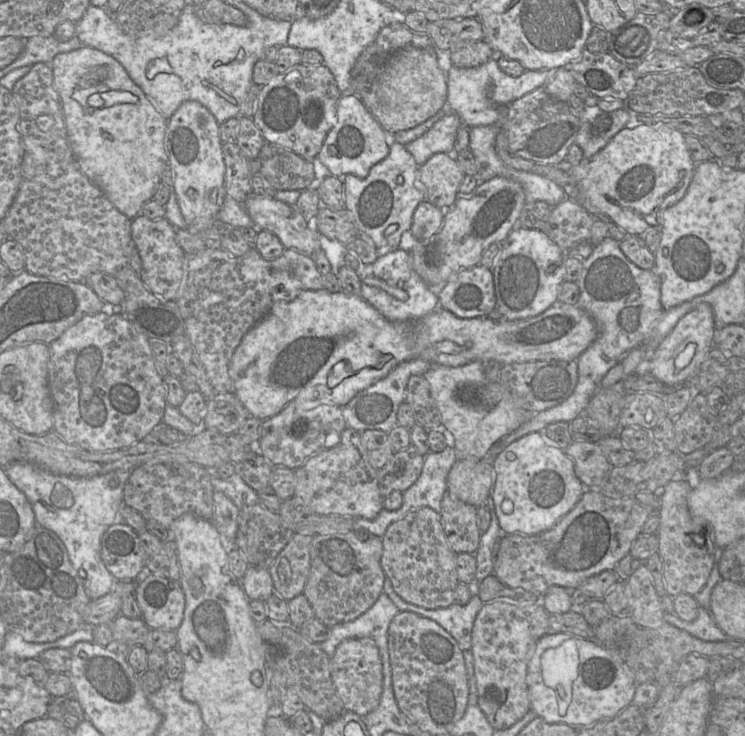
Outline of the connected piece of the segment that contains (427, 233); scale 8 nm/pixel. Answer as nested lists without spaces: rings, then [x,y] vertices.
[[[427,200],[418,204],[410,227],[413,236],[419,241],[432,241],[443,225],[444,211]]]

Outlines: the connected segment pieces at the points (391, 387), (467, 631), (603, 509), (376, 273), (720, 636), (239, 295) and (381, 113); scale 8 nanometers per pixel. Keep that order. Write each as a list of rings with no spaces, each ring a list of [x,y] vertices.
[[[412,359],[398,364],[388,375],[356,394],[342,408],[346,425],[356,431],[378,429],[389,433],[398,425],[397,411],[405,401],[405,390],[409,378],[423,375],[431,367],[431,363],[422,359]]]
[[[385,577],[383,591],[399,611],[414,612],[435,621],[456,640],[462,651],[471,650],[473,625],[483,606],[483,602],[478,595],[472,595],[465,605],[453,603],[445,608],[425,609],[404,601],[395,592],[388,577]]]
[[[586,488],[578,503],[552,528],[536,535],[504,534],[498,544],[493,574],[510,588],[523,588],[543,596],[551,586],[576,589],[587,578],[605,570],[613,570],[628,553],[641,533],[650,510],[634,497],[612,498],[597,489]]]
[[[401,249],[380,251],[372,264],[361,266],[361,297],[391,322],[417,321],[441,307],[435,288],[430,288],[412,267],[411,255]]]
[[[699,607],[698,617],[692,621],[687,622],[679,618],[675,613],[664,613],[664,621],[687,631],[691,635],[704,641],[726,641],[729,636],[716,624],[711,612],[705,608]]]
[[[206,248],[196,254],[185,254],[183,280],[181,287],[177,292],[176,305],[184,322],[185,336],[189,339],[192,346],[196,350],[198,357],[202,365],[204,366],[209,382],[215,389],[215,391],[222,393],[231,393],[234,391],[234,385],[229,375],[229,366],[232,356],[245,334],[270,311],[270,309],[276,302],[292,301],[298,296],[301,291],[317,291],[322,289],[324,289],[323,275],[321,275],[318,271],[313,258],[292,249],[284,250],[284,252],[274,260],[264,259],[255,248],[251,248],[251,250],[242,257],[235,257],[221,248]]]
[[[405,48],[394,52],[383,62],[366,91],[362,92],[361,101],[383,129],[392,133],[411,129],[434,116],[447,105],[446,74],[438,65],[436,51]]]

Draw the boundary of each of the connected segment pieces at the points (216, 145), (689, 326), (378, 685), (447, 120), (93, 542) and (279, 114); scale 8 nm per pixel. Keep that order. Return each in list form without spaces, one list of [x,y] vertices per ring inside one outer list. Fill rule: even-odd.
[[[184,101],[167,120],[164,148],[174,174],[173,191],[189,232],[201,233],[217,219],[226,196],[219,124],[197,101]]]
[[[702,303],[683,316],[658,345],[649,362],[649,373],[669,388],[686,385],[713,348],[714,333],[713,309],[708,303]]]
[[[369,638],[343,640],[331,657],[330,674],[344,710],[364,717],[379,704],[382,685],[382,663],[375,643]]]
[[[454,112],[447,113],[427,132],[405,145],[418,166],[436,153],[454,154],[454,142],[462,120]]]
[[[14,462],[12,465],[3,466],[2,468],[10,481],[30,501],[36,518],[36,526],[43,526],[53,531],[65,545],[70,562],[81,578],[88,597],[91,600],[95,600],[106,595],[113,588],[116,580],[101,559],[101,537],[112,524],[116,523],[116,519],[120,516],[124,486],[132,470],[117,469],[91,477],[71,477],[53,474],[43,467],[30,462]],[[56,486],[66,486],[72,492],[72,506],[60,508],[52,503],[50,496]]]
[[[323,63],[296,64],[261,87],[252,120],[266,142],[313,161],[327,133],[336,123],[337,103],[341,94],[334,76]]]

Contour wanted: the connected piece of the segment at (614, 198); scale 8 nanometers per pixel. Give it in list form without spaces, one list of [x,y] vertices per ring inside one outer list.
[[[632,122],[619,131],[590,160],[567,166],[591,206],[607,215],[627,235],[644,235],[650,228],[661,228],[663,211],[685,194],[694,174],[695,163],[687,148],[684,134],[662,122],[645,124]]]

